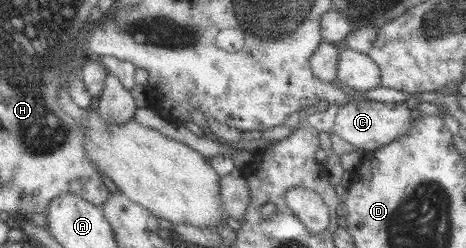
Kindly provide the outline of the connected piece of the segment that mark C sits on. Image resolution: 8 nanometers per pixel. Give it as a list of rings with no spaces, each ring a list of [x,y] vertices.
[[[368,99],[343,102],[339,104],[332,131],[344,142],[348,141],[348,144],[354,145],[355,150],[362,148],[364,152],[372,152],[408,134],[414,120],[412,111],[405,102],[385,103]]]

